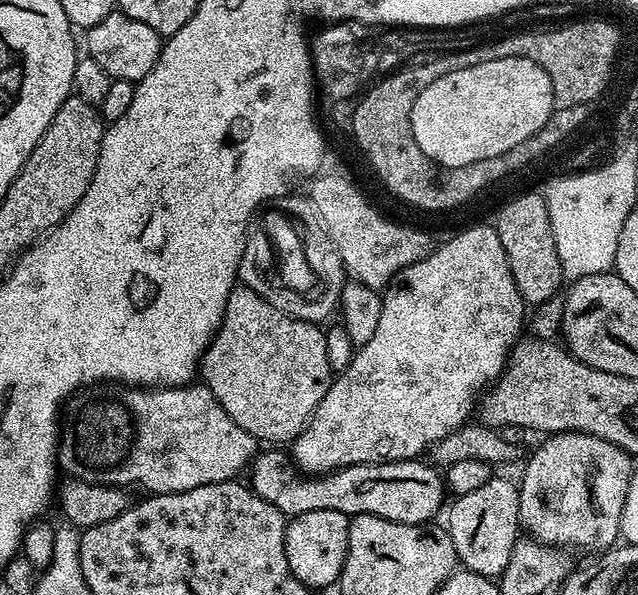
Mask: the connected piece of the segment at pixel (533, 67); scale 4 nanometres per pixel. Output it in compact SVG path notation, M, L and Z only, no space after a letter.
M502 58L484 62L483 68L471 66L471 72L455 71L455 76L443 75L439 84L431 84L415 104L415 134L420 136L422 148L427 148L431 156L447 160L447 164L463 164L463 160L479 160L479 156L495 156L503 148L511 149L511 144L523 142L537 134L555 109L556 97L549 82L549 74L529 58Z

